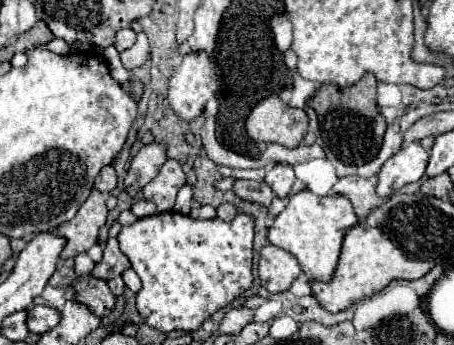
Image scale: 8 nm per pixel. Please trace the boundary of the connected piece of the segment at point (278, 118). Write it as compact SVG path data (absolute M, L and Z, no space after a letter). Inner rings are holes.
M278 95L262 99L246 119L246 133L256 143L280 143L288 149L298 147L308 129L304 109L294 109L282 103Z

